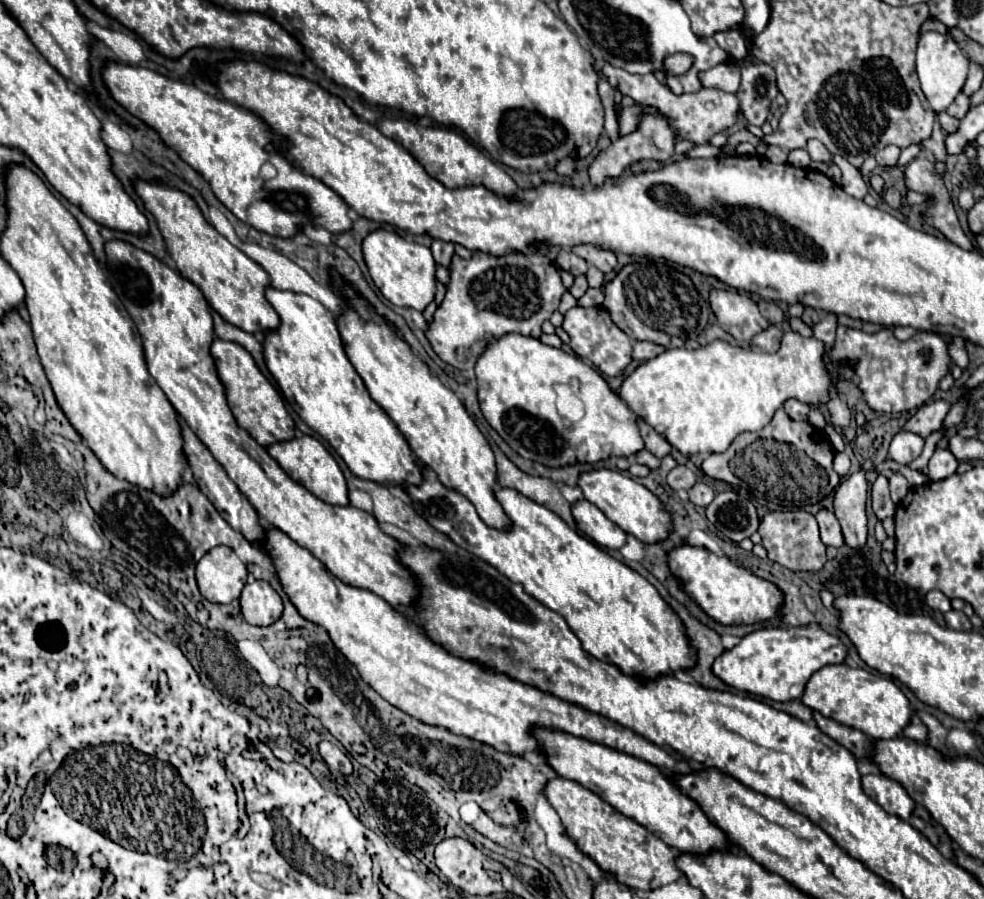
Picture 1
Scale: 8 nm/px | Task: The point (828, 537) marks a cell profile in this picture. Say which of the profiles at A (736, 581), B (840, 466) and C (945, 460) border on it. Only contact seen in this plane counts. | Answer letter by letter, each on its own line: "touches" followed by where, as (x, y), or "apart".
A: apart
B: apart
C: apart

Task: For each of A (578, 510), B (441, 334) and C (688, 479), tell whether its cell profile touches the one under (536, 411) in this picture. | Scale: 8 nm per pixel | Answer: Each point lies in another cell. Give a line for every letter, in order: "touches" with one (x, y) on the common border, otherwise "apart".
A: apart
B: touches (498, 338)
C: apart

